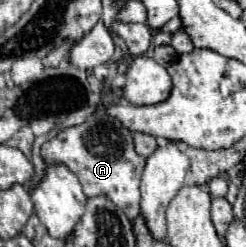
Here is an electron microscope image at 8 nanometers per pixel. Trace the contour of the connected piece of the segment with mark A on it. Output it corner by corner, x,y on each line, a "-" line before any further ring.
94,114
80,126
64,128
42,146
42,158
46,164
66,164
78,176
86,196
108,196
124,210
124,214
128,214
130,220
140,214
140,176
146,158
134,152
132,132
116,118

